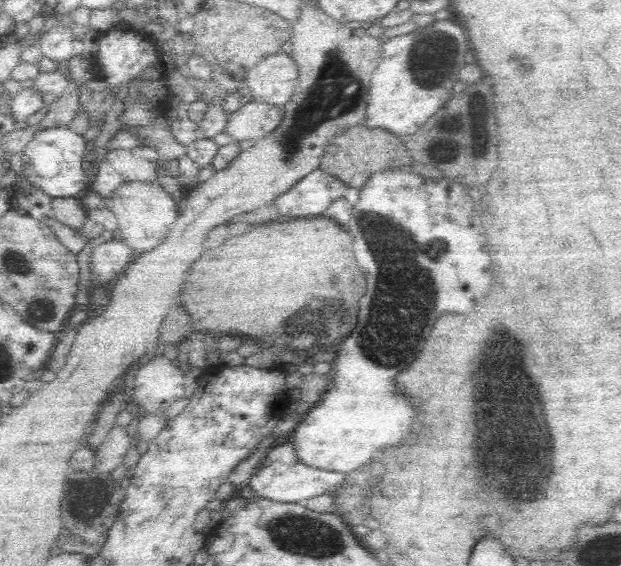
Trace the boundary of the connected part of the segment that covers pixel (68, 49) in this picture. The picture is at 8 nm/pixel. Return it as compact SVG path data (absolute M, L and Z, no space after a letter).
M61 22L42 34L39 44L43 58L55 62L67 62L78 50L72 32Z

